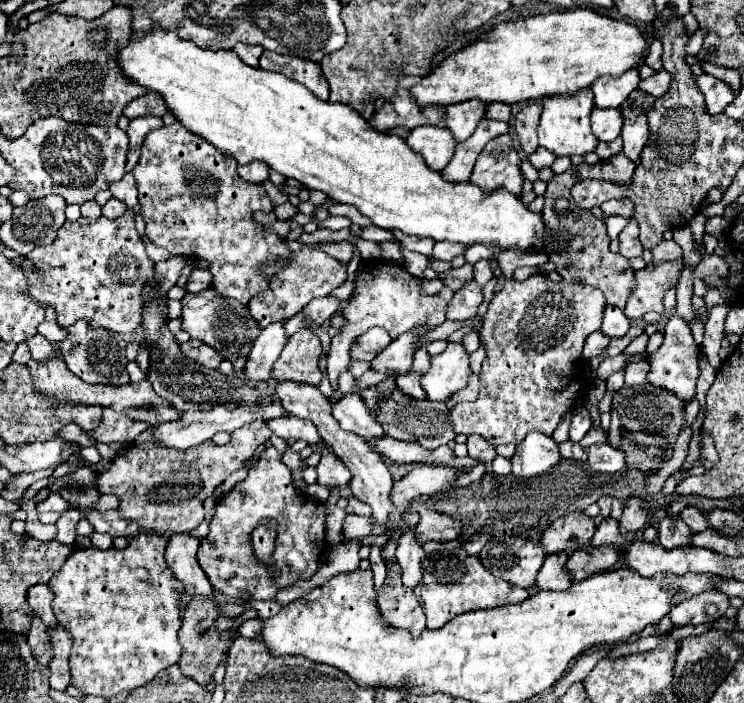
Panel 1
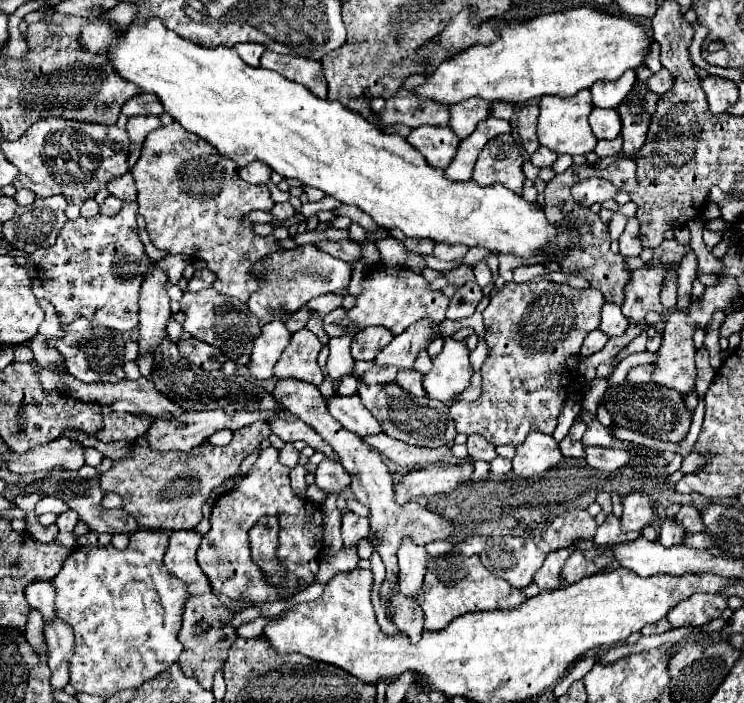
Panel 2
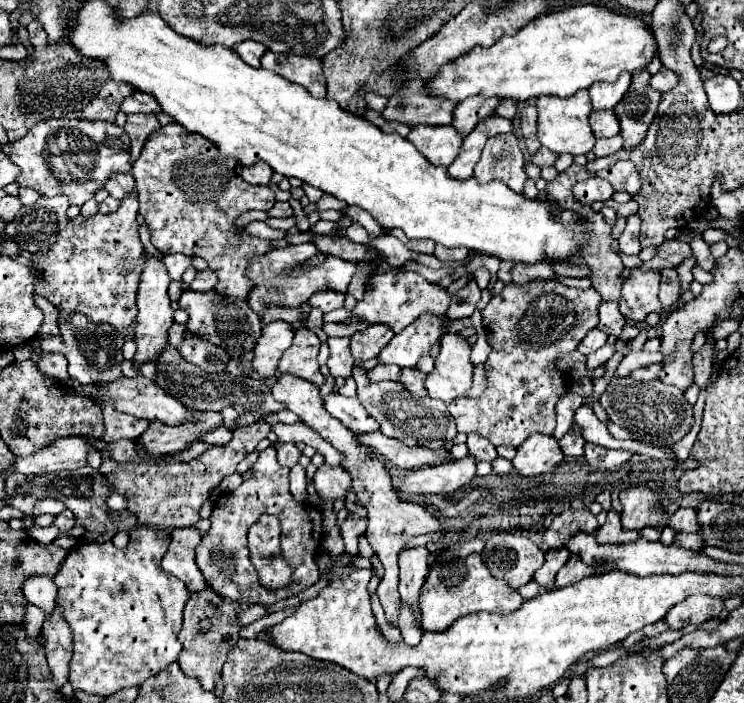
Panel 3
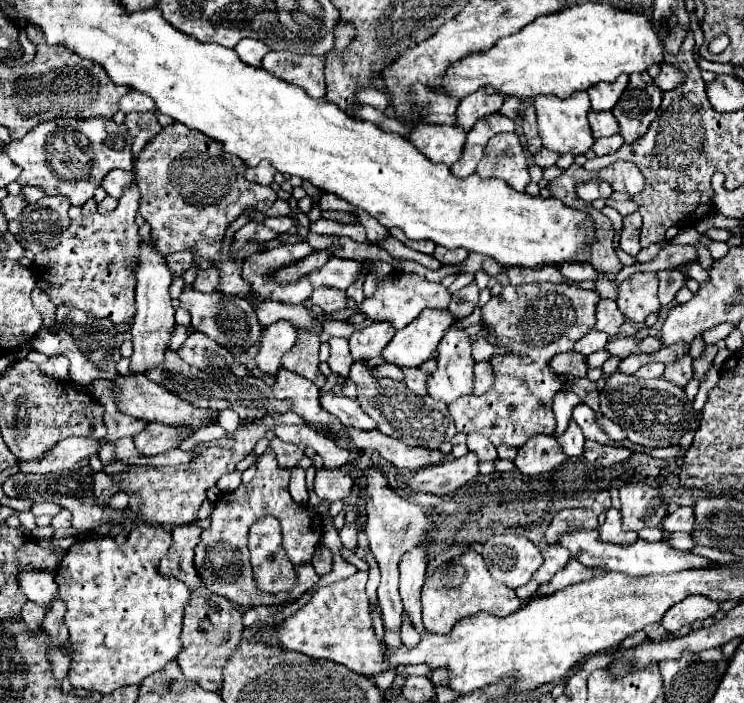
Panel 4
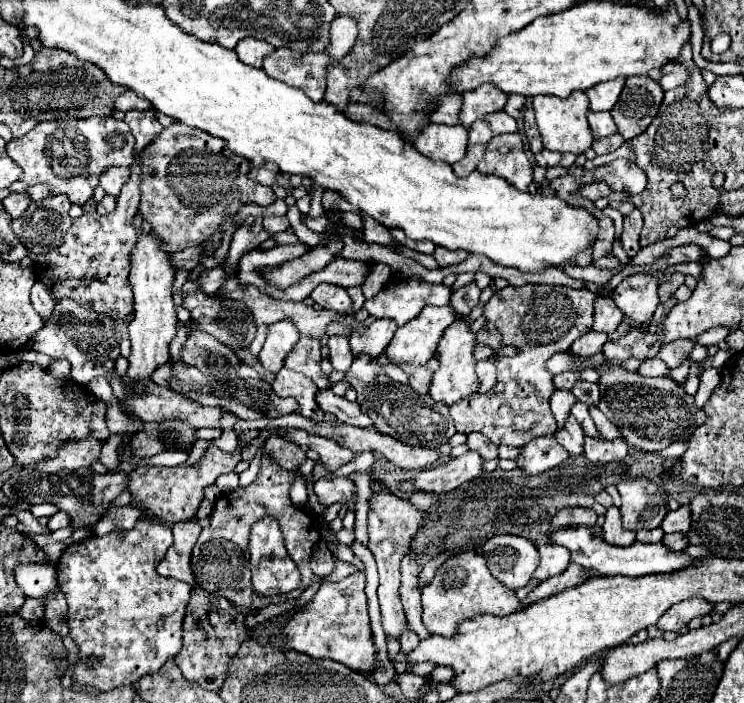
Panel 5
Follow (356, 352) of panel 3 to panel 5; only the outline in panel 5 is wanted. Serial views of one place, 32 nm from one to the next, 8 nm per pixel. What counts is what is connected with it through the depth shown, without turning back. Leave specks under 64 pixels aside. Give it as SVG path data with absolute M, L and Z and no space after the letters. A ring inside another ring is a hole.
M374 320L368 328L354 332L350 336L350 350L354 356L366 354L376 358L384 352L394 332L396 332L396 324L392 324L392 320Z

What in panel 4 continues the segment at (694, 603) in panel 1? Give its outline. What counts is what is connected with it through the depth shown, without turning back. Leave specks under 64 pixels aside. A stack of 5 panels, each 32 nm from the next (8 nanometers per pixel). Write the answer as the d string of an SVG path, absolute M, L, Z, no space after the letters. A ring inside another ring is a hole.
M688 596L680 604L672 606L664 618L662 624L668 632L678 632L682 626L690 626L694 622L702 622L704 618L710 618L720 612L720 602L710 600L706 596Z

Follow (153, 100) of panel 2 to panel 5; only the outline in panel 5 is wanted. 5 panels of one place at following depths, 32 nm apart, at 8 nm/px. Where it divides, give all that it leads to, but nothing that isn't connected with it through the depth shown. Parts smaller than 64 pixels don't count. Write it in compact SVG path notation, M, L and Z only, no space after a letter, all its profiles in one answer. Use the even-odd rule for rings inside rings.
M126 90L120 96L120 100L116 100L114 106L116 106L116 110L122 110L122 112L130 112L130 110L150 110L152 108L152 102L136 96L136 92Z

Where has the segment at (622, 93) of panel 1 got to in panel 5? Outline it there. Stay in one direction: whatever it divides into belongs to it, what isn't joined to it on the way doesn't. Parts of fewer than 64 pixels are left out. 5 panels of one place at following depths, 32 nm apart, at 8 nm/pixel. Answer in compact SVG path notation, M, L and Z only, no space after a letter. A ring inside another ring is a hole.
M620 76L612 82L596 84L596 88L588 88L588 98L590 98L590 110L592 112L602 112L602 110L612 110L612 106L618 102L618 96L624 88L626 78Z

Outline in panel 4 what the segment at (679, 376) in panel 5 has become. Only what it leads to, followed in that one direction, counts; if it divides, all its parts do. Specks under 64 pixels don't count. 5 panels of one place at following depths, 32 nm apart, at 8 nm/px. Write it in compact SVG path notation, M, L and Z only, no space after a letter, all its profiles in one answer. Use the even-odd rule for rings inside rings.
M689 353L684 354L675 364L666 366L662 378L668 380L670 384L676 384L676 386L680 386L680 388L686 388L686 384L688 384L693 377L692 361Z

